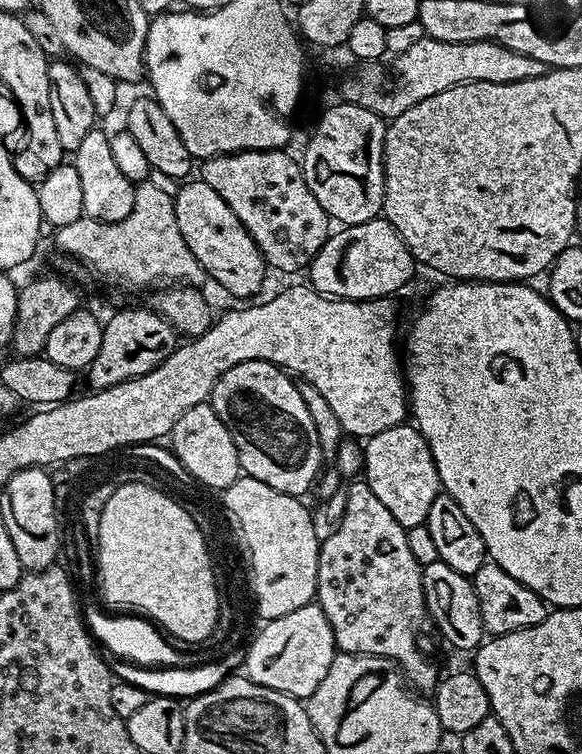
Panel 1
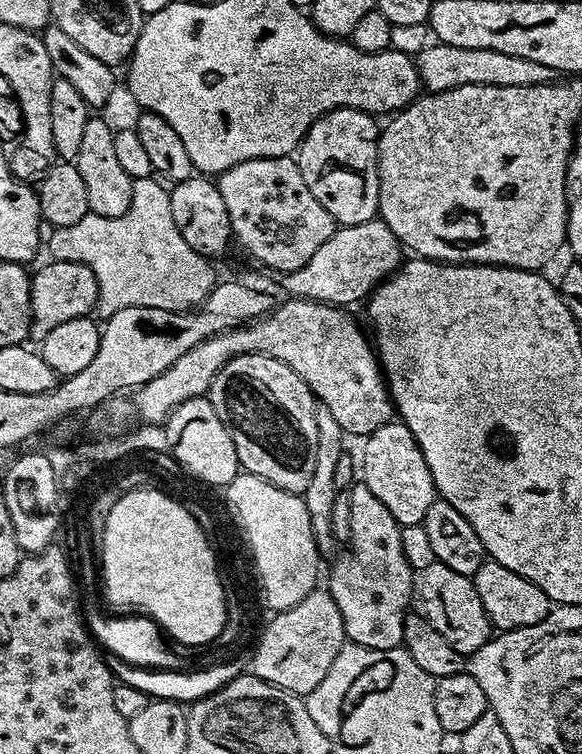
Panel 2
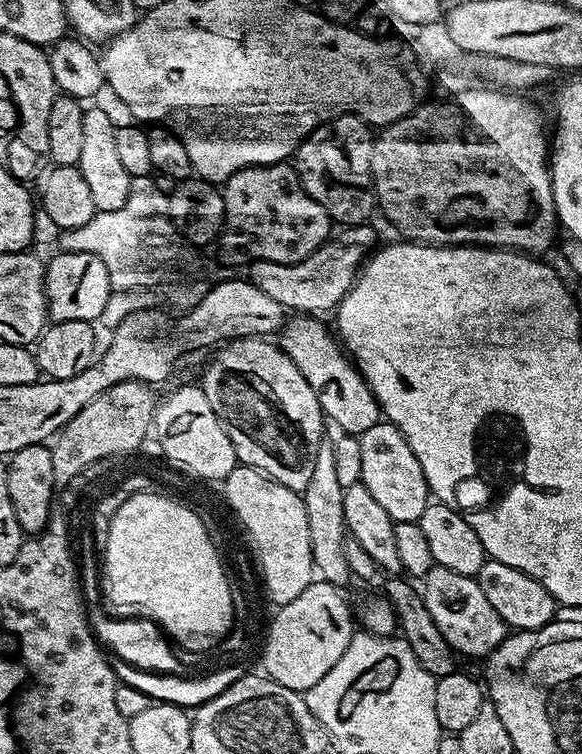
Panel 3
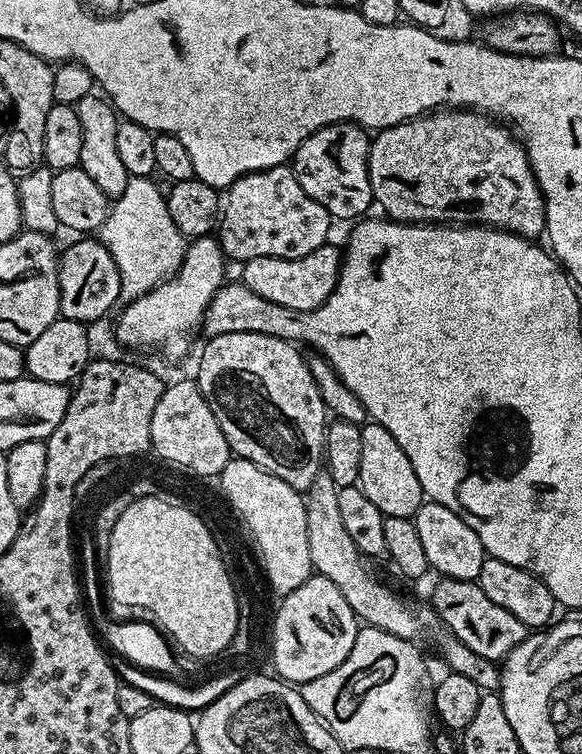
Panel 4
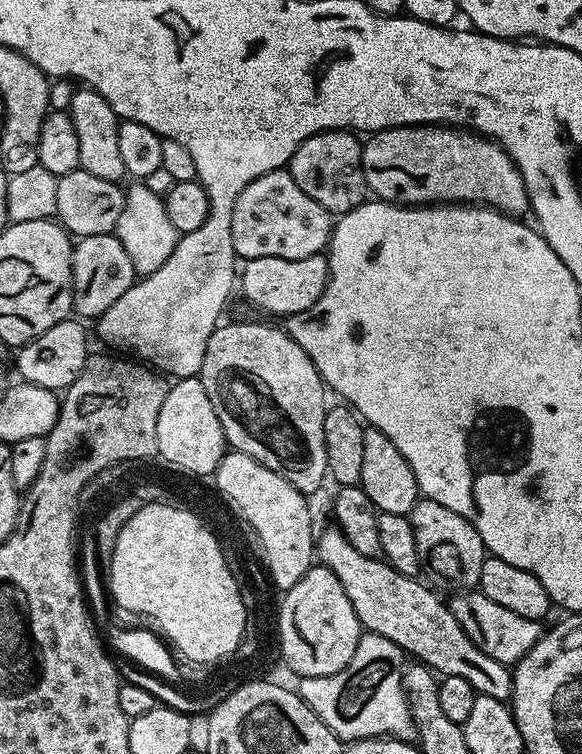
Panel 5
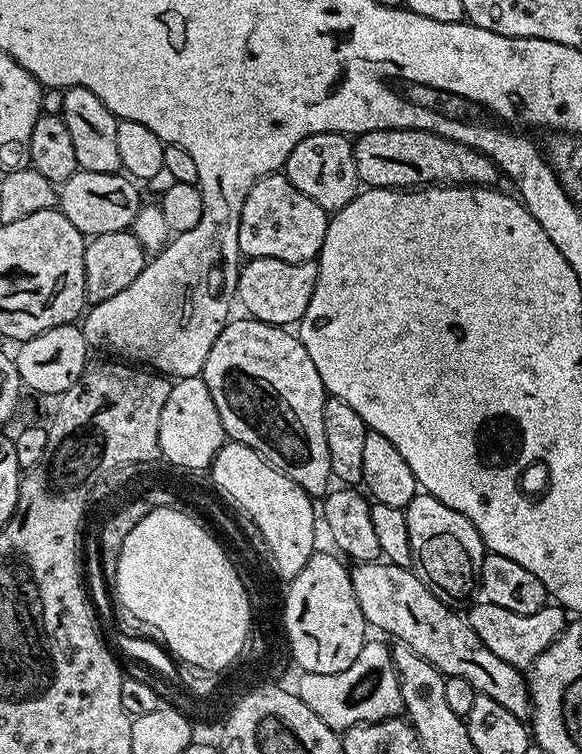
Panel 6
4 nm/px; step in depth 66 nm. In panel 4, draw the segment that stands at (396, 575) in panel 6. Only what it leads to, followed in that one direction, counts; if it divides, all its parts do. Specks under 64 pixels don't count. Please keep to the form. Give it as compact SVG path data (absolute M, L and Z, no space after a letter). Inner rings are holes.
M322 470L303 493L304 505L306 506L306 539L310 545L310 562L312 563L313 573L322 578L330 578L330 582L334 582L334 586L338 586L342 598L346 598L346 602L350 602L350 610L354 610L357 621L370 627L377 627L378 630L384 630L387 634L396 635L400 639L413 642L425 640L426 643L433 644L440 651L441 658L449 664L447 667L451 671L470 678L470 682L474 682L474 686L478 686L482 690L499 689L500 668L497 661L482 658L478 654L474 654L474 650L470 650L470 646L462 646L462 642L458 642L455 634L440 621L438 613L427 603L419 604L416 600L407 600L402 593L387 588L382 581L375 580L368 573L368 568L364 565L366 563L365 557L358 550L358 546L354 546L354 538L350 538L350 533L347 532L346 525L342 522L342 509L338 507L340 490L340 487L335 484L332 473L328 470Z

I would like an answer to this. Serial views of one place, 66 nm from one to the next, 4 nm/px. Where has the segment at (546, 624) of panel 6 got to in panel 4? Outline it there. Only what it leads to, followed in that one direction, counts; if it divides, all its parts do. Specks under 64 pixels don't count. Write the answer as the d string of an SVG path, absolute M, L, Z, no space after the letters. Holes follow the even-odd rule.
M447 578L439 582L441 584L432 592L430 606L438 613L440 621L455 634L458 642L462 642L462 646L470 646L474 654L487 660L503 661L510 650L514 650L514 646L518 646L530 634L530 629L518 622L510 610L502 610L502 606L490 602L479 583Z

